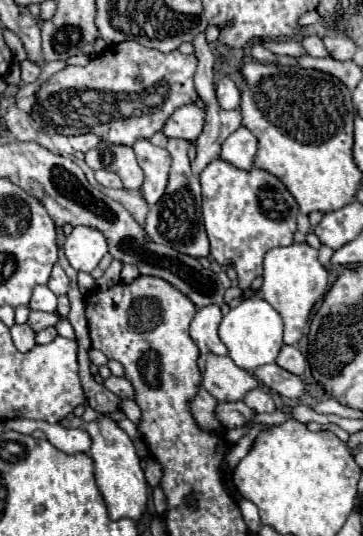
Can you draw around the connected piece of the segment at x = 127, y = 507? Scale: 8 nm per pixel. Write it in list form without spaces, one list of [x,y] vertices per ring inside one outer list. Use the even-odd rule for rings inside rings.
[[[99,416],[97,420],[85,424],[85,430],[91,434],[93,446],[91,446],[91,458],[95,462],[95,478],[97,486],[105,498],[109,518],[111,520],[121,520],[121,518],[131,518],[131,520],[141,520],[143,512],[147,510],[147,482],[139,464],[139,456],[135,452],[135,446],[131,438],[107,416]]]

